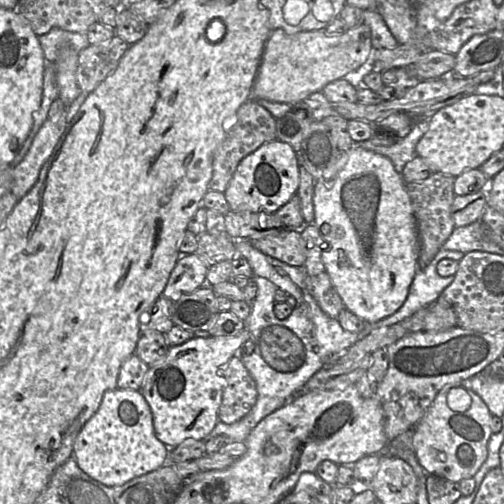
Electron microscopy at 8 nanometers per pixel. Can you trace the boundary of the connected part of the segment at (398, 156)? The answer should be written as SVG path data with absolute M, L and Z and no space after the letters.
M429 119L414 120L411 131L392 146L382 146L372 143L371 140L356 142L356 147L381 154L393 163L394 169L402 173L405 165L417 156L416 145L429 128Z

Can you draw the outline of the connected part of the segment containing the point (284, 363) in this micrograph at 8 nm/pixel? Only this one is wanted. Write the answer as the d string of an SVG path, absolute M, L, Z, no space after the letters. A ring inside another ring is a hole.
M234 238L234 240L237 254L248 261L254 273L253 278L249 279L253 279L257 285L256 297L251 302L251 312L245 321L249 338L254 342L254 350L250 355L241 356L240 360L256 383L258 397L255 405L242 419L233 424L218 421L208 436L208 439L225 437L227 443L244 442L264 417L292 402L295 397L299 397L299 390L316 372L326 365L334 365L344 351L373 330L394 325L435 302L454 279L452 275L439 276L437 264L443 259L459 262L465 255L460 251L441 249L430 265L417 270L404 304L394 314L374 323L365 323L361 332L353 333L344 330L337 319L329 317L321 310L306 287L303 265L296 267L270 257L253 247L249 239ZM277 288L287 292L296 301L292 313L285 319L278 319L273 311Z

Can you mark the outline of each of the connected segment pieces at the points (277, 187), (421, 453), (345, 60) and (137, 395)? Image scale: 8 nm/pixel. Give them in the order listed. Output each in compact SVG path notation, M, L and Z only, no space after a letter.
M278 140L266 142L244 157L223 192L230 210L244 213L274 213L285 205L299 187L299 166L293 148Z
M448 384L436 395L425 415L413 429L412 446L419 464L430 475L443 477L459 483L474 478L488 455L488 441L492 435L490 413L485 402L472 390L466 389L471 397L471 405L464 412L455 412L447 404L451 388L462 387L460 384Z
M366 24L350 28L342 35L329 35L324 30L293 34L280 28L272 30L265 44L252 96L293 106L312 93L321 92L330 82L359 76L366 69L372 52L371 31Z
M119 388L104 393L99 409L86 422L73 446L79 468L111 488L159 469L170 462L169 452L155 435L152 412L140 390Z

